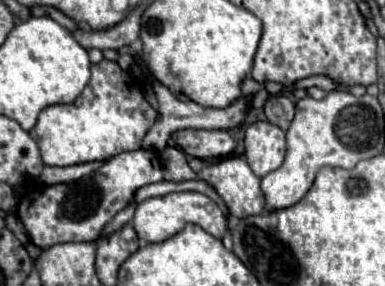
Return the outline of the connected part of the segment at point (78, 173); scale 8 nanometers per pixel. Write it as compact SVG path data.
M82 163L82 165L70 165L70 167L44 167L40 173L40 181L44 185L56 185L56 183L72 183L82 179L84 175L90 175L94 169L98 169L102 163Z

